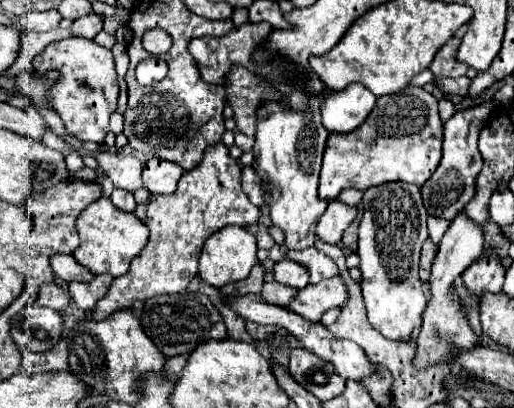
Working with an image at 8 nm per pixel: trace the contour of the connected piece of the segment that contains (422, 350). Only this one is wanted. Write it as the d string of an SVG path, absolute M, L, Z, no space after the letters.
M463 213L457 215L451 221L451 227L443 235L443 239L439 241L439 251L437 251L437 257L433 261L431 277L427 281L431 297L427 301L421 333L417 337L417 351L415 351L415 357L413 357L413 367L417 371L423 371L423 369L437 365L437 363L451 363L461 353L473 351L475 347L483 345L481 337L471 329L467 315L461 309L461 299L459 299L459 295L455 293L455 287L453 287L455 277L459 277L481 255L481 251L483 251L481 227L473 221L469 221L469 217L465 217Z

